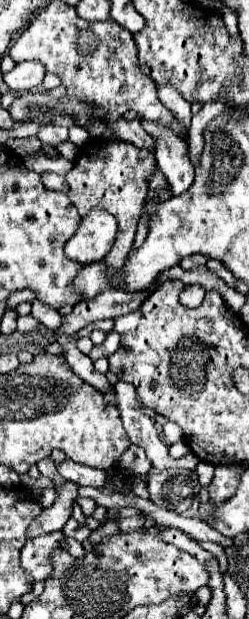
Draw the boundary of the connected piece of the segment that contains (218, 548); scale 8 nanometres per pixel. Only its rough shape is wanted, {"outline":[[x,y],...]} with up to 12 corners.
{"outline":[[198,541],[219,563],[223,575],[228,568],[224,548],[210,541]]}

